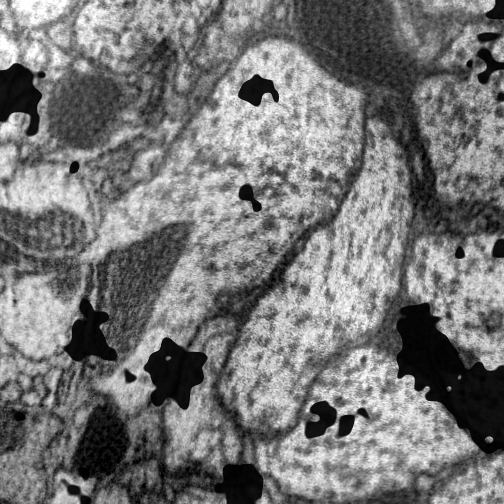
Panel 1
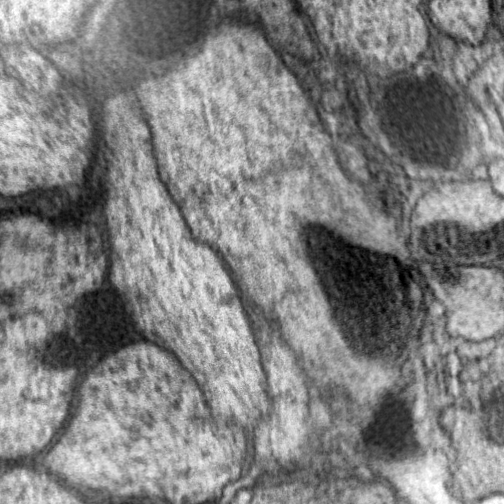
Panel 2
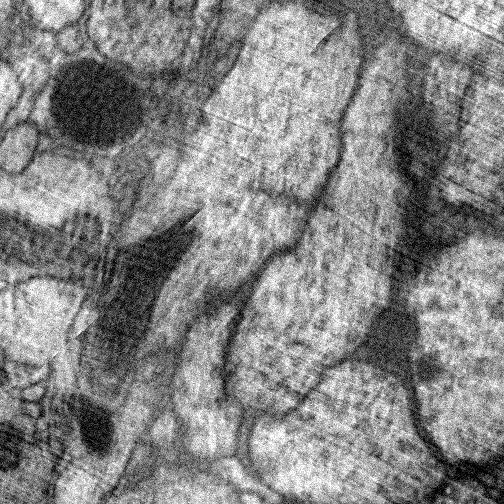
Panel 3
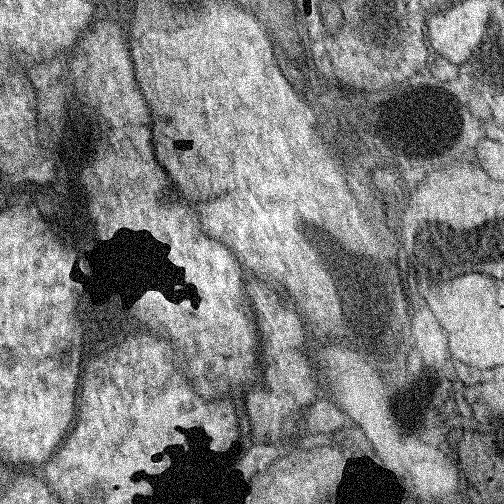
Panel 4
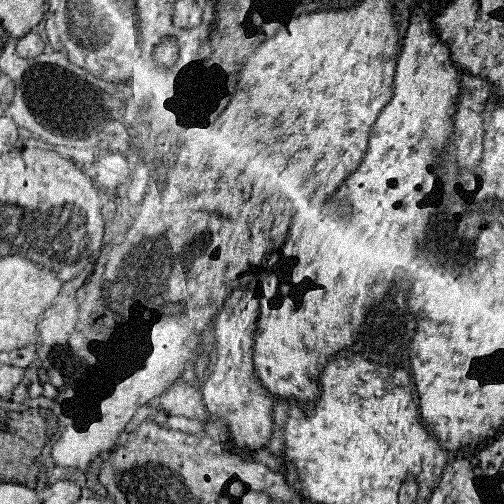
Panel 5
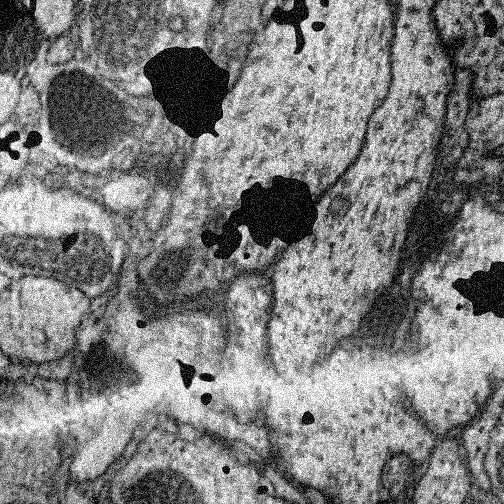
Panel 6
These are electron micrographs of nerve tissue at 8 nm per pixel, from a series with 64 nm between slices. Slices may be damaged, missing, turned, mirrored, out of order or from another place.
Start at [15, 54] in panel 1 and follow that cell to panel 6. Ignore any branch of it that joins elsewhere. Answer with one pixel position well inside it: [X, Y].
[26, 109]

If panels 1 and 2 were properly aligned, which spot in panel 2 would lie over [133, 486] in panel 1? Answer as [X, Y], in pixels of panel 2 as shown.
[350, 491]

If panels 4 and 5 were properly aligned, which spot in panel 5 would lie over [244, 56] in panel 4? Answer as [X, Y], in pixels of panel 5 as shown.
[272, 81]

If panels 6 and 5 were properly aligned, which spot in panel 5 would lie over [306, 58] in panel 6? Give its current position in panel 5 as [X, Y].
[302, 73]

